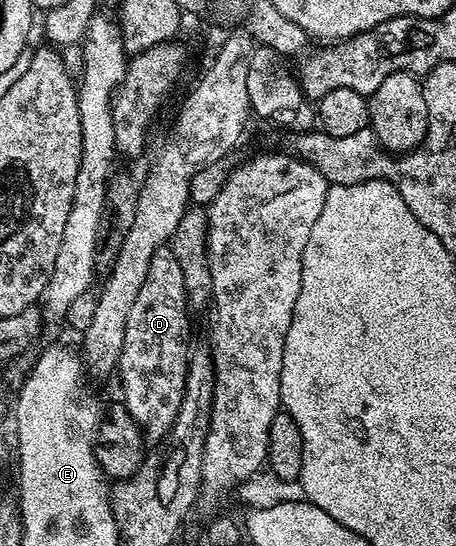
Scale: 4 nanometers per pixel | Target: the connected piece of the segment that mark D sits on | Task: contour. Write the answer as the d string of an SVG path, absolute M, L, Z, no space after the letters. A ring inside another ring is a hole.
M160 249L148 265L148 275L124 329L124 345L116 368L122 382L121 402L135 419L143 436L162 439L178 419L186 395L186 313L188 304L184 273L169 249Z

